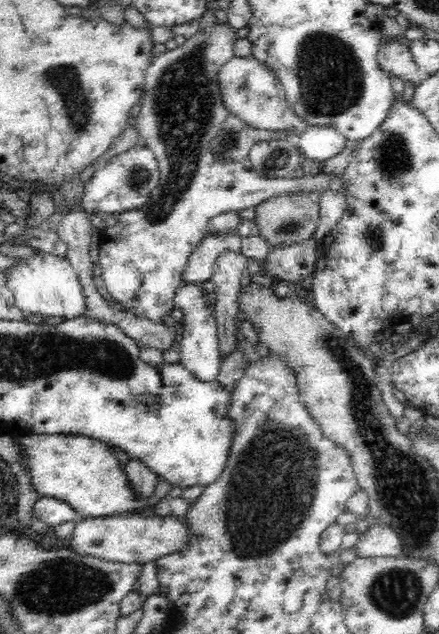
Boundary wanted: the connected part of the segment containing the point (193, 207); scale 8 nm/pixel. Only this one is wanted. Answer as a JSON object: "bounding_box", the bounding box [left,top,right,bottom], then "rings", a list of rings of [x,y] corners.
{"bounding_box":[98,21,342,321],"rings":[[[217,21],[212,28],[208,30],[198,30],[191,37],[186,39],[186,41],[171,51],[165,51],[160,53],[159,56],[153,57],[152,64],[145,72],[145,82],[144,82],[144,92],[140,102],[135,109],[135,114],[133,115],[132,124],[138,130],[139,136],[144,138],[146,141],[146,147],[150,148],[150,151],[154,152],[156,159],[158,160],[158,165],[160,168],[161,178],[160,184],[152,192],[150,199],[146,204],[142,205],[142,208],[138,208],[128,212],[122,212],[116,215],[117,223],[116,226],[106,227],[105,230],[99,233],[100,248],[98,248],[98,264],[102,268],[101,279],[106,282],[106,289],[113,300],[116,300],[117,304],[121,306],[122,310],[130,311],[136,316],[144,317],[152,321],[162,321],[165,316],[171,315],[175,306],[173,303],[173,298],[175,295],[175,290],[180,286],[180,278],[182,277],[183,270],[186,269],[186,264],[188,264],[189,256],[194,252],[194,249],[204,240],[206,236],[209,235],[209,222],[215,216],[222,213],[243,211],[252,207],[262,204],[263,201],[270,200],[274,196],[282,196],[283,193],[298,193],[298,192],[324,192],[324,190],[332,190],[333,192],[340,191],[340,182],[342,182],[342,175],[332,176],[326,175],[320,172],[316,176],[305,175],[302,178],[263,178],[251,170],[247,170],[242,163],[233,161],[224,161],[222,157],[218,156],[218,152],[212,147],[212,140],[218,136],[220,130],[222,130],[222,125],[224,120],[226,120],[227,114],[230,113],[229,110],[224,106],[223,100],[221,99],[221,92],[219,89],[218,82],[218,71],[220,66],[230,60],[235,56],[233,51],[234,43],[238,40],[235,32],[237,30],[232,28],[228,22]]]}

